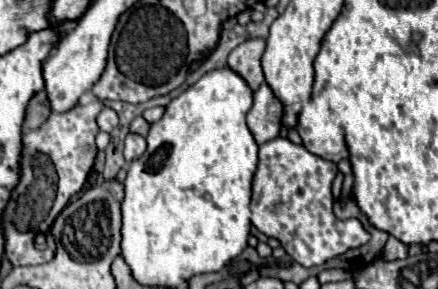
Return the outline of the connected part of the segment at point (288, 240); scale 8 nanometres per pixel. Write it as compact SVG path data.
M279 136L259 146L259 168L255 172L251 198L251 222L263 234L277 238L285 252L305 268L319 266L371 238L359 220L345 224L343 220L337 222L331 210L331 184L335 174L337 166L333 162L311 154L303 146L293 144L289 138Z

